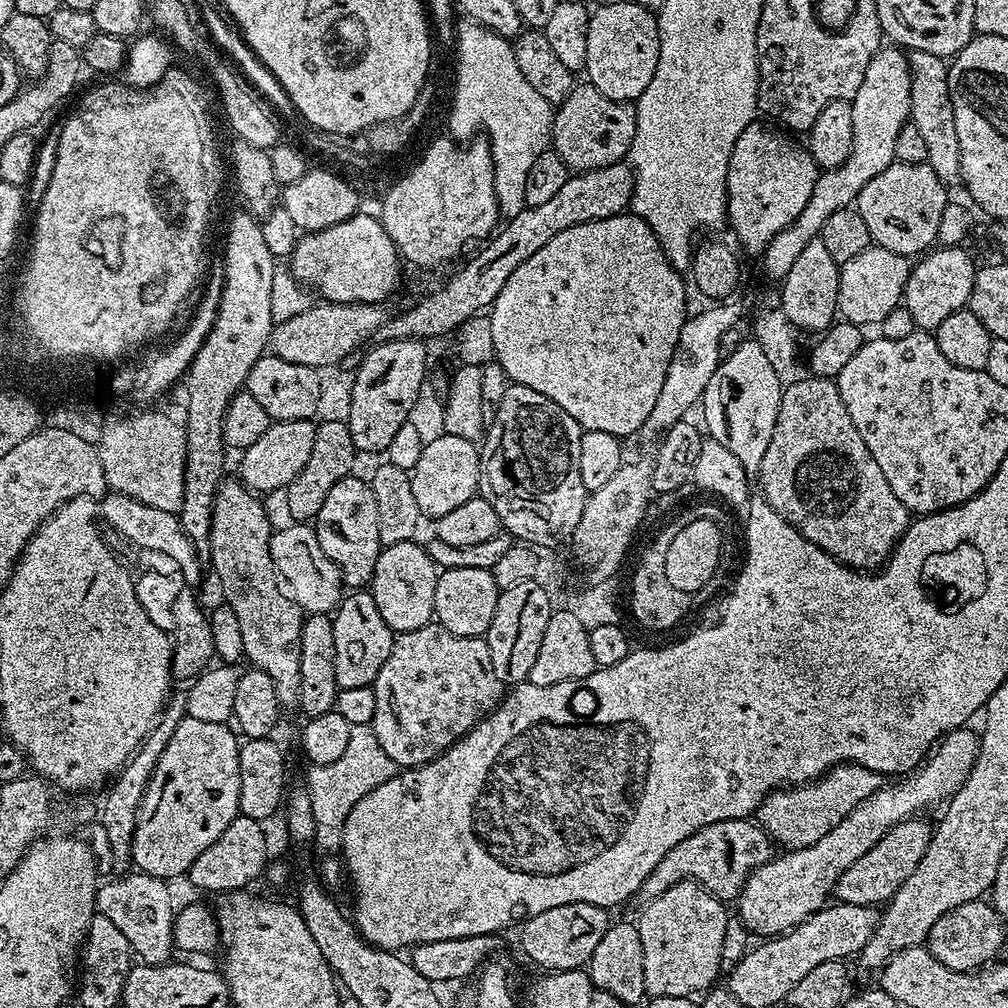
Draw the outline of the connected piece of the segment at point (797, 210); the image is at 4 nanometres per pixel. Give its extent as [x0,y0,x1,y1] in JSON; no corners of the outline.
[726,122,821,258]

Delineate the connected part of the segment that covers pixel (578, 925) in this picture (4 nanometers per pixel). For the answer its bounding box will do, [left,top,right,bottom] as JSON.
[519,902,610,972]

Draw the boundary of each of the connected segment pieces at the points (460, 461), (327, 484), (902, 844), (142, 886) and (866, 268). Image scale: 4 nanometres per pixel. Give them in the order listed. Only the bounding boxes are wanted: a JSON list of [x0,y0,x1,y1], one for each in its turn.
[[410,434,480,518],[283,419,358,521],[835,818,933,906],[96,870,174,964],[837,245,911,328]]

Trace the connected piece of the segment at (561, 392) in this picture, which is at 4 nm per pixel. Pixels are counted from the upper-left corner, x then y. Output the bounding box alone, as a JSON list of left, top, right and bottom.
[490,214,686,438]

